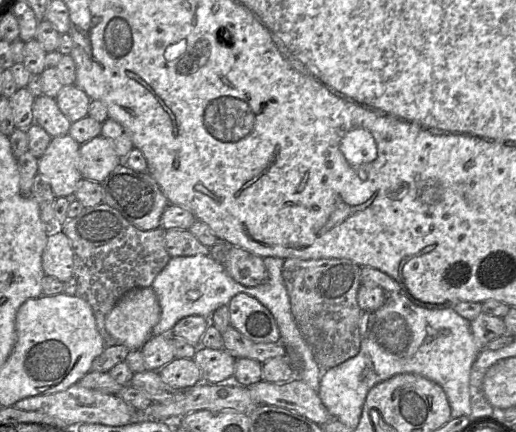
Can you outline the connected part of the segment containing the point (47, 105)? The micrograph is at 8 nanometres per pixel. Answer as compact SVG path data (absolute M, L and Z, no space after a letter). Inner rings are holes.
M46 95L35 98L34 123L41 126L52 138L69 133L71 121L62 113L56 99Z

